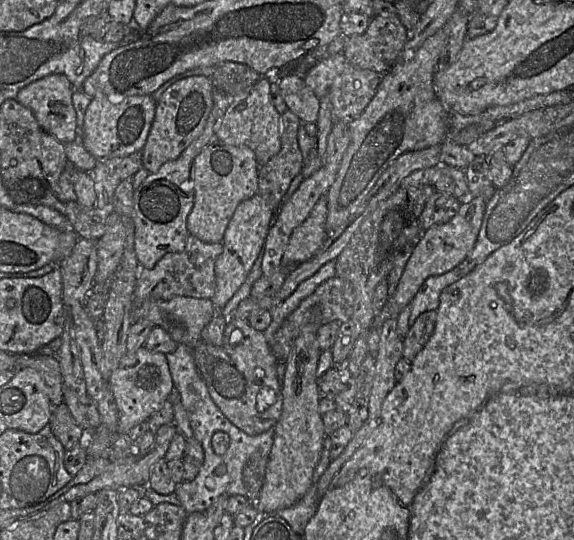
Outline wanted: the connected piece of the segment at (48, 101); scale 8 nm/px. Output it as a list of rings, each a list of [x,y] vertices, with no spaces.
[[[51,74],[23,87],[16,100],[34,114],[39,126],[61,143],[74,141],[77,136],[76,112],[72,103],[74,88],[63,74]]]

